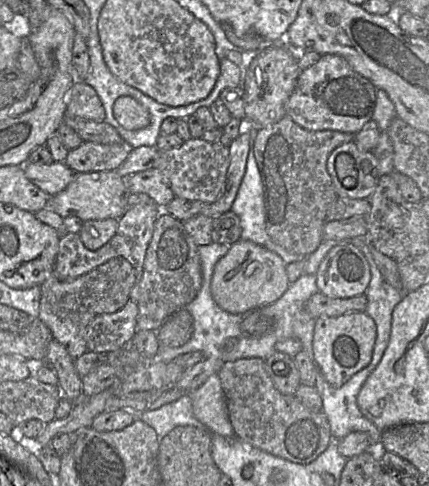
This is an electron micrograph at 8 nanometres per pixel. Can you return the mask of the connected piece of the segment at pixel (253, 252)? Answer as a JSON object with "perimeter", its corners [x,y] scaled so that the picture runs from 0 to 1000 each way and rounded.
{"perimeter":[[[555,494],[501,545],[490,599],[501,623],[522,640],[569,648],[641,623],[669,597],[676,580],[667,543],[639,519],[587,498]]]}

